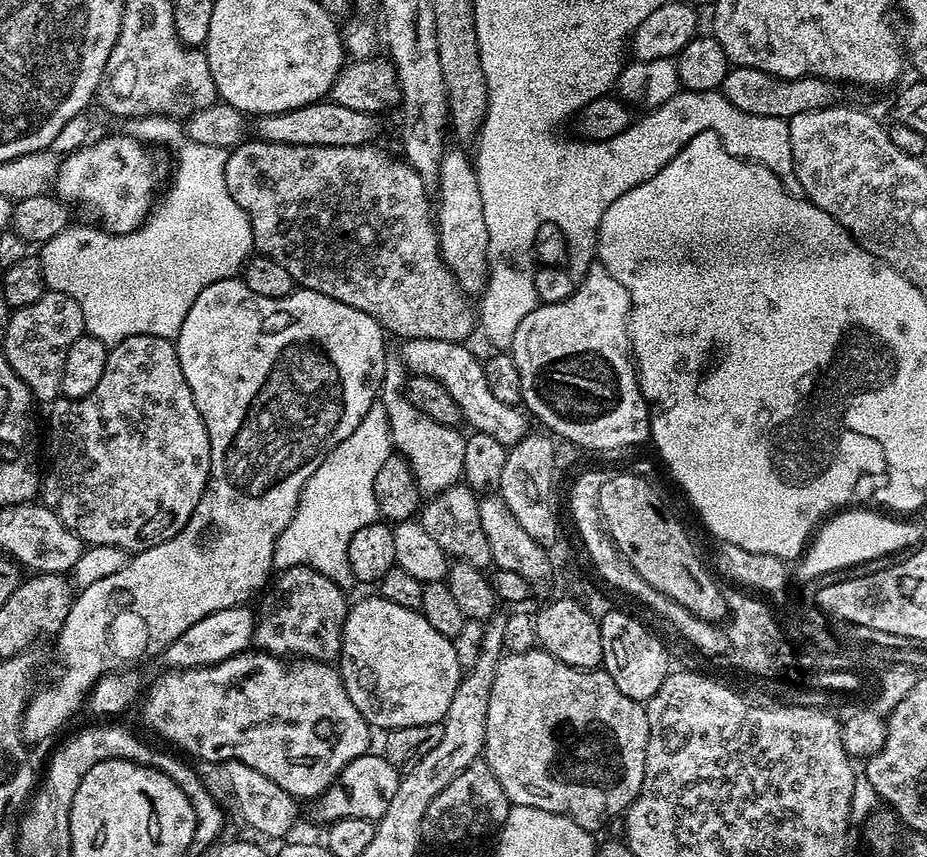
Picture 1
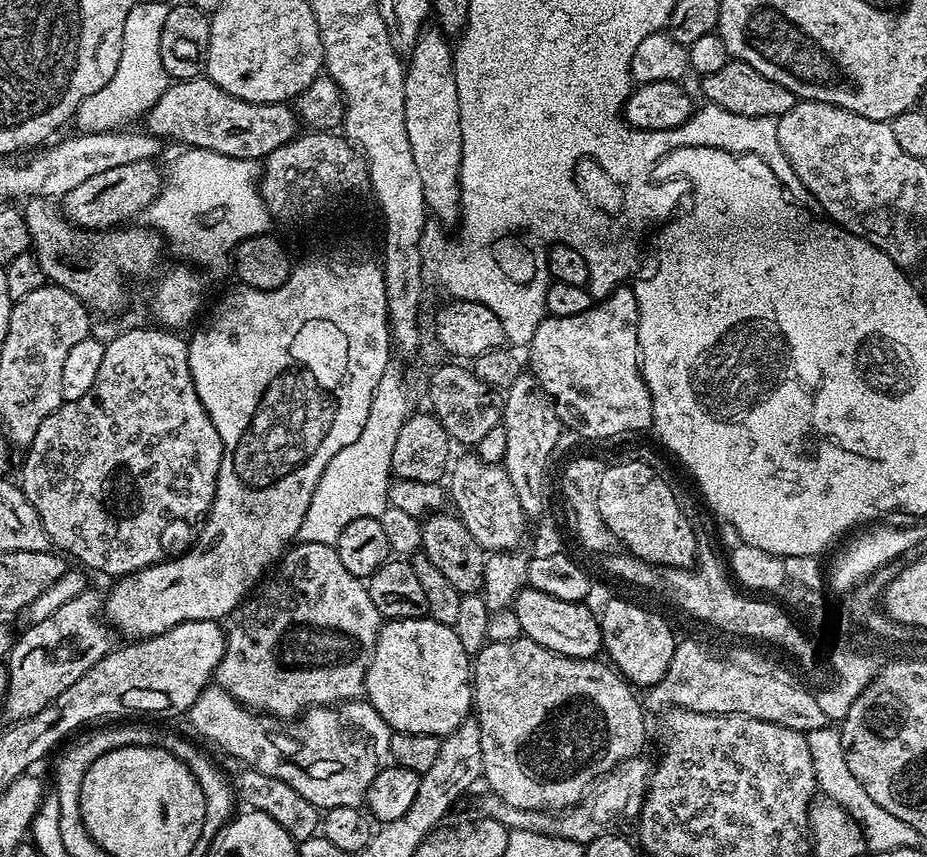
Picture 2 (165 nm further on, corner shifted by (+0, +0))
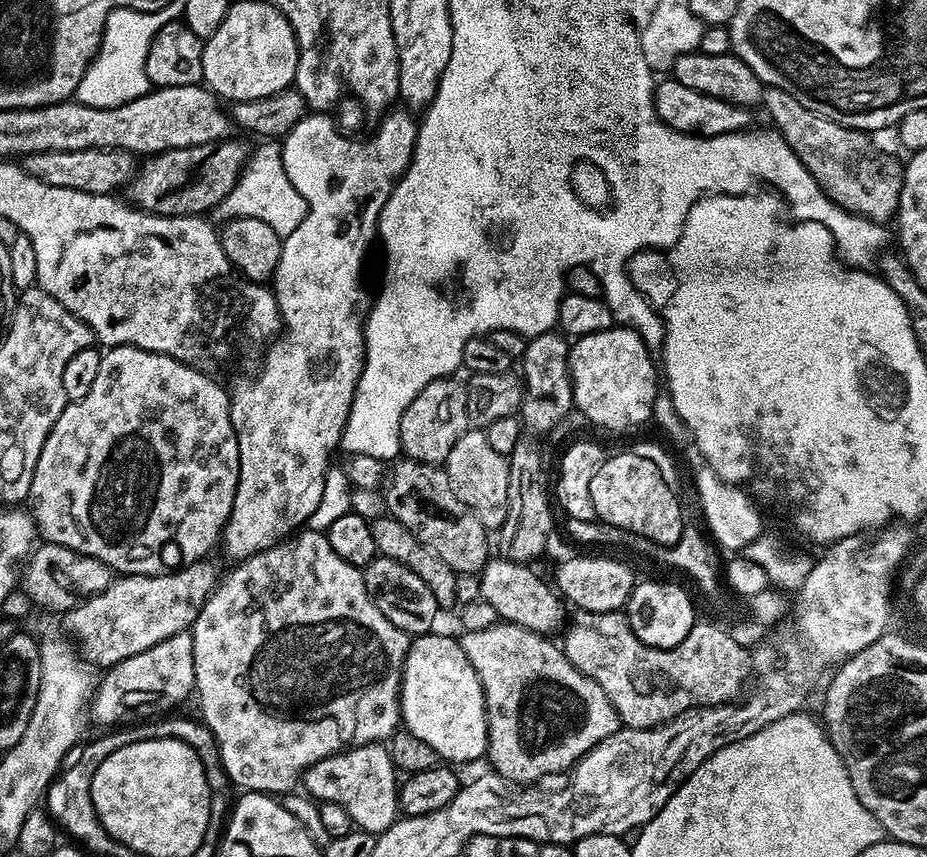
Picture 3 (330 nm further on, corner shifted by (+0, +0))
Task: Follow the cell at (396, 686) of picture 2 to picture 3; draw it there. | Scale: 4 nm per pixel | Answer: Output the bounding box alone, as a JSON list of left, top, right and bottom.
[400,630,488,766]

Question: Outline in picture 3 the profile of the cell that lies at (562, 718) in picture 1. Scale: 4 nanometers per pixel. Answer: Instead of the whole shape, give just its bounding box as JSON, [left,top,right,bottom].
[459,622,622,786]

